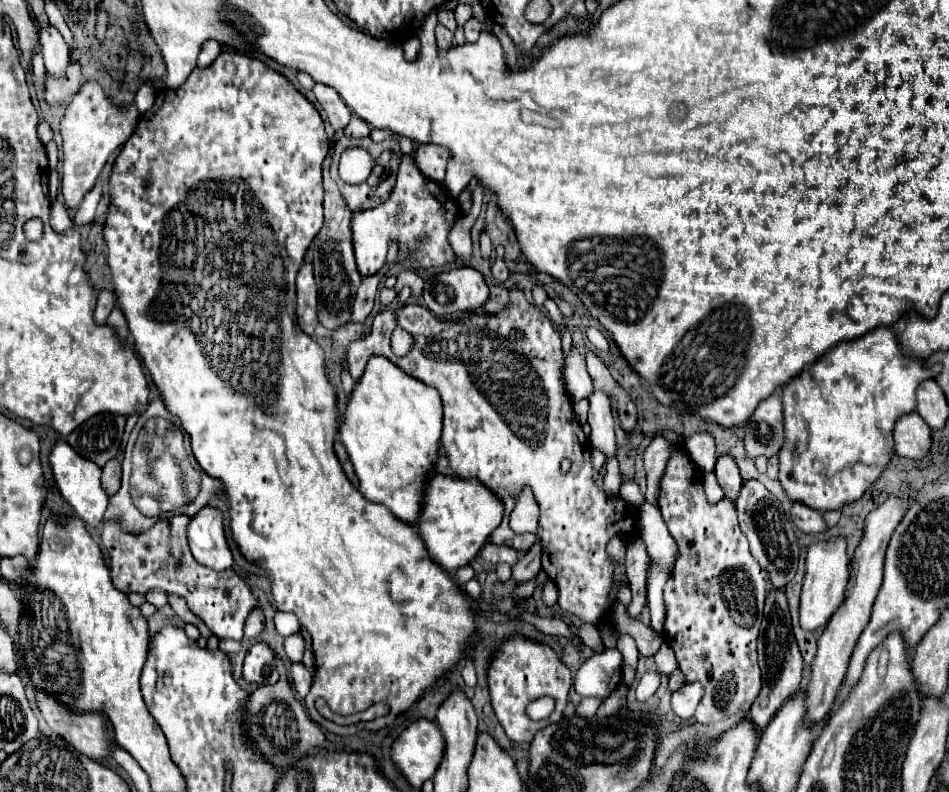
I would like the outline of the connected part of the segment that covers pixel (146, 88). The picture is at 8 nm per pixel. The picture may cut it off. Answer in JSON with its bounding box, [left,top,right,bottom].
[135,83,155,113]

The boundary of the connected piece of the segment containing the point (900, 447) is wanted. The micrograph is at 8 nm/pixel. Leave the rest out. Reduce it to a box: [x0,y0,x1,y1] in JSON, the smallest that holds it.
[895,415,931,459]

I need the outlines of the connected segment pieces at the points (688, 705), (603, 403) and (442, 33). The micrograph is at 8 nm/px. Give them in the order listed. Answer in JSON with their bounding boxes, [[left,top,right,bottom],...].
[[671,683,703,719],[589,389,617,459],[435,23,453,49]]

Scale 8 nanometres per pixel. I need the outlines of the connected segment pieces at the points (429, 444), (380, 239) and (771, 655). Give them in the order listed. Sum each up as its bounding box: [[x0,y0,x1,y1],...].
[[339,357,441,525],[351,157,457,277],[751,591,803,731]]

